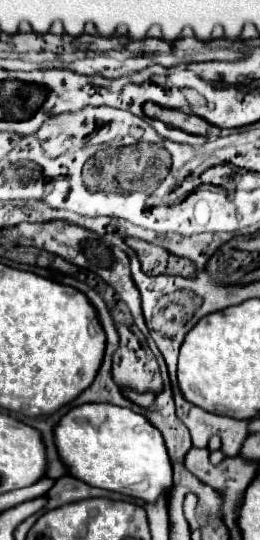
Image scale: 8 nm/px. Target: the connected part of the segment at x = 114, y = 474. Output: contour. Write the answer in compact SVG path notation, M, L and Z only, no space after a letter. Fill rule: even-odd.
M85 403L71 409L55 427L55 443L63 463L69 473L91 487L101 487L107 491L115 491L133 499L141 499L145 503L157 503L161 497L169 499L173 489L173 467L169 461L169 453L159 429L155 429L141 413L135 413L127 407L117 407L111 403Z

